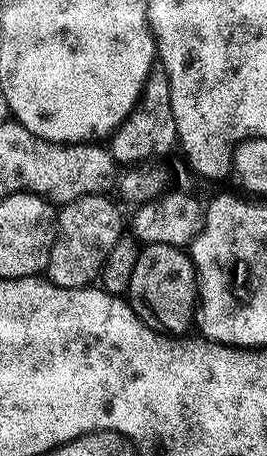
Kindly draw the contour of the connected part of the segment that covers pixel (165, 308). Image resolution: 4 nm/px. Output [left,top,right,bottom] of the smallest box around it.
[128,244,200,336]

